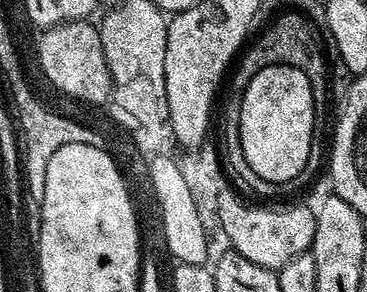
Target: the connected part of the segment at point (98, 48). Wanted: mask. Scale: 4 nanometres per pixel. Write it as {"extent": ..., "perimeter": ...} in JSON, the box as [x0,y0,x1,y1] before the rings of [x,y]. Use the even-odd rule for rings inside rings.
{"extent":[40,19,113,103],"perimeter":[[[73,19],[71,23],[59,23],[47,28],[40,39],[40,67],[44,75],[64,95],[73,95],[84,103],[104,103],[113,94],[110,69],[106,65],[106,53],[102,53],[102,41],[97,24]]]}

